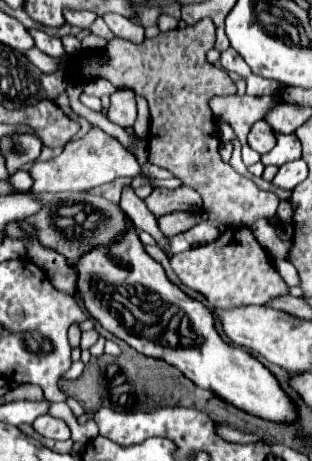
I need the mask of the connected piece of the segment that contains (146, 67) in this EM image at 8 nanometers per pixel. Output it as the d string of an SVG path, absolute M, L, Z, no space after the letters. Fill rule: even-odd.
M208 18L170 32L162 32L156 38L144 40L142 44L134 44L122 38L108 40L106 48L98 52L80 52L66 66L68 82L86 84L96 78L104 78L112 82L116 88L130 88L136 94L142 94L150 104L150 132L148 132L148 162L170 170L176 178L184 182L184 186L194 188L204 200L202 208L206 208L208 218L216 220L224 226L252 226L256 220L272 220L276 216L276 208L280 198L274 192L260 190L252 180L240 176L230 164L220 158L220 136L216 128L216 118L210 110L210 98L214 96L230 96L236 94L236 84L230 80L228 72L210 64L206 60L206 52L214 46L214 22Z

